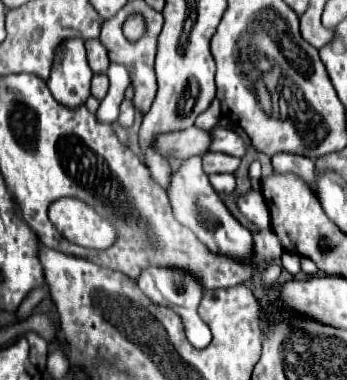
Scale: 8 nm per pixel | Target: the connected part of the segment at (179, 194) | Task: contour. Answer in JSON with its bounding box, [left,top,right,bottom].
[168,156,254,262]

